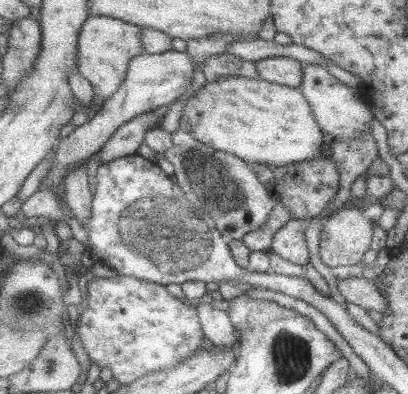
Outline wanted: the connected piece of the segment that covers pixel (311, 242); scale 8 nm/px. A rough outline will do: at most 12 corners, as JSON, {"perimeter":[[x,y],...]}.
{"perimeter":[[329,214],[312,218],[303,231],[308,262],[327,283],[330,297],[344,307],[336,278],[318,255],[319,232]]}

